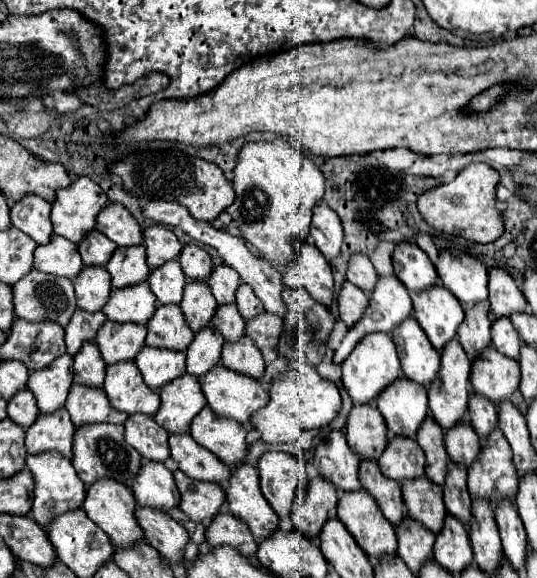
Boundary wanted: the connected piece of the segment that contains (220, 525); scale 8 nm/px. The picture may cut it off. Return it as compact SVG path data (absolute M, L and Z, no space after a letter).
M219 511L215 519L211 519L211 525L207 527L207 543L209 547L233 545L247 557L255 555L257 551L257 541L249 531L249 527L245 525L245 521L233 517L227 511Z

